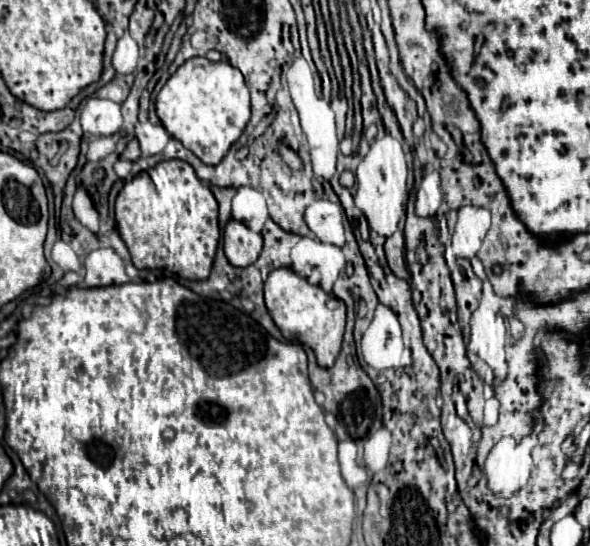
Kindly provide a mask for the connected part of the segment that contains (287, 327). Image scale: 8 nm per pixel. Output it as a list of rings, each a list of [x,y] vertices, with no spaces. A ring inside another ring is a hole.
[[[282,267],[268,275],[264,283],[264,302],[276,327],[288,341],[308,345],[318,359],[320,367],[332,367],[342,345],[346,325],[346,306],[333,294],[310,285],[292,269]]]

